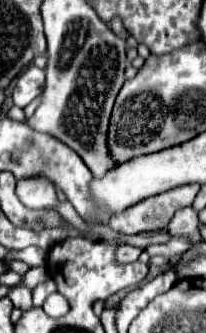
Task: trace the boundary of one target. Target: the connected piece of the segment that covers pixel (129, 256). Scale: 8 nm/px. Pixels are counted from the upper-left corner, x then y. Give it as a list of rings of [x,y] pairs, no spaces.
[[[118,246],[118,250],[116,250],[116,258],[118,258],[118,262],[122,262],[122,264],[128,264],[128,262],[136,262],[138,260],[138,256],[140,256],[140,248],[134,248],[134,246]]]

